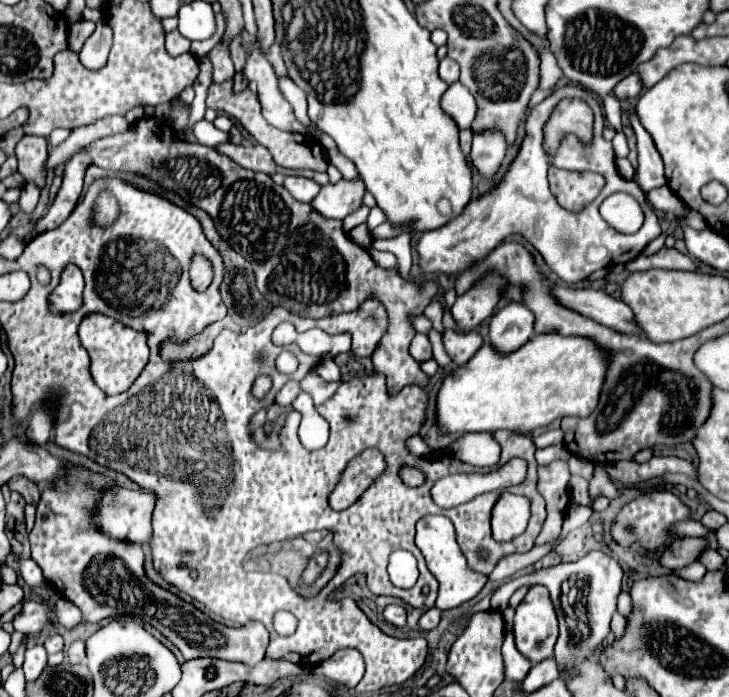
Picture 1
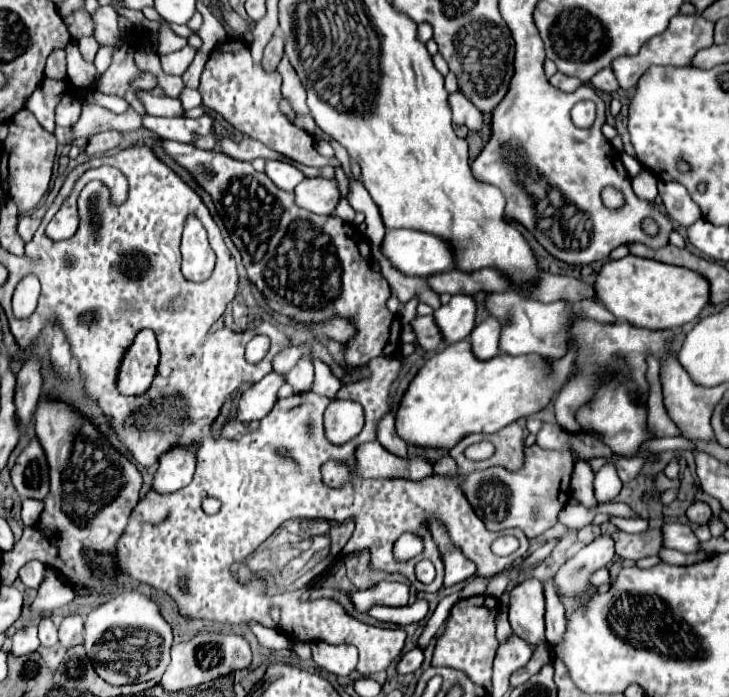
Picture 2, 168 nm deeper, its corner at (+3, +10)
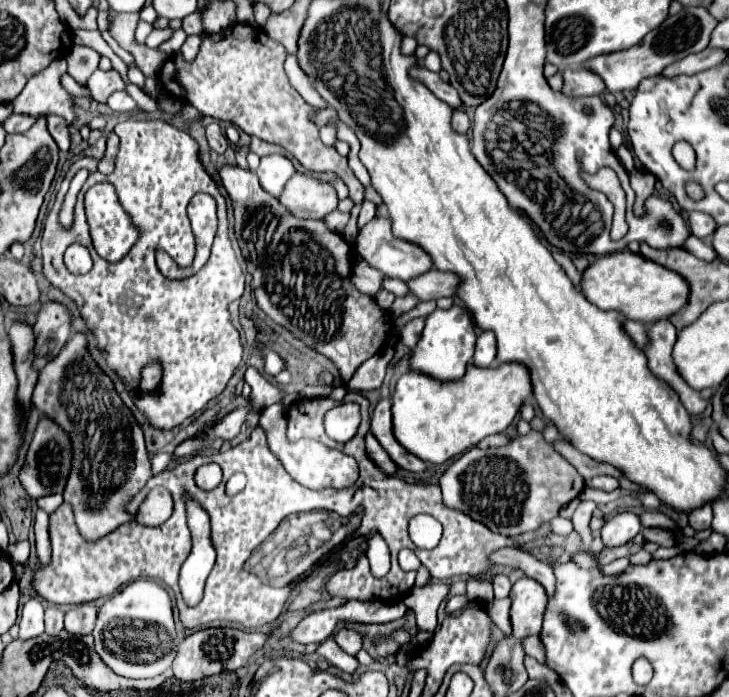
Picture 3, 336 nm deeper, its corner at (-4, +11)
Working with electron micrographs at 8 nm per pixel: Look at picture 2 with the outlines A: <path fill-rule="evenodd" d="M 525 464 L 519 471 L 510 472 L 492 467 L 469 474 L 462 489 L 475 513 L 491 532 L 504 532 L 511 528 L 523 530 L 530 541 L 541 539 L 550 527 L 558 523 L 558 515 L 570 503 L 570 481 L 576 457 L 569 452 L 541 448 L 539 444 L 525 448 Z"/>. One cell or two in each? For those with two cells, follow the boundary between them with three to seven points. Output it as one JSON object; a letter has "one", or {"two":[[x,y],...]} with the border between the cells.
{"A":"one"}

